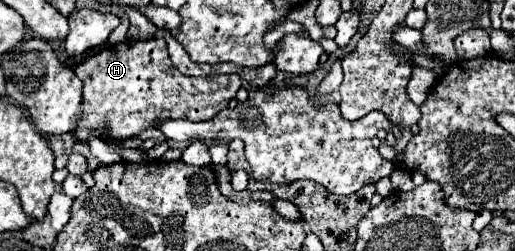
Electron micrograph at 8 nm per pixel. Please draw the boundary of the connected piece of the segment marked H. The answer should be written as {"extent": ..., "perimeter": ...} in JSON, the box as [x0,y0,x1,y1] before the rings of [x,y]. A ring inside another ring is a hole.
{"extent":[72,38,242,142],"perimeter":[[[162,38],[124,40],[88,56],[72,70],[84,82],[82,116],[72,132],[80,142],[88,142],[88,136],[96,136],[106,142],[124,142],[138,138],[148,128],[158,128],[164,120],[174,118],[186,118],[192,122],[210,120],[228,106],[242,86],[242,78],[238,74],[218,74],[208,78],[180,74],[172,66],[168,46]]]}

